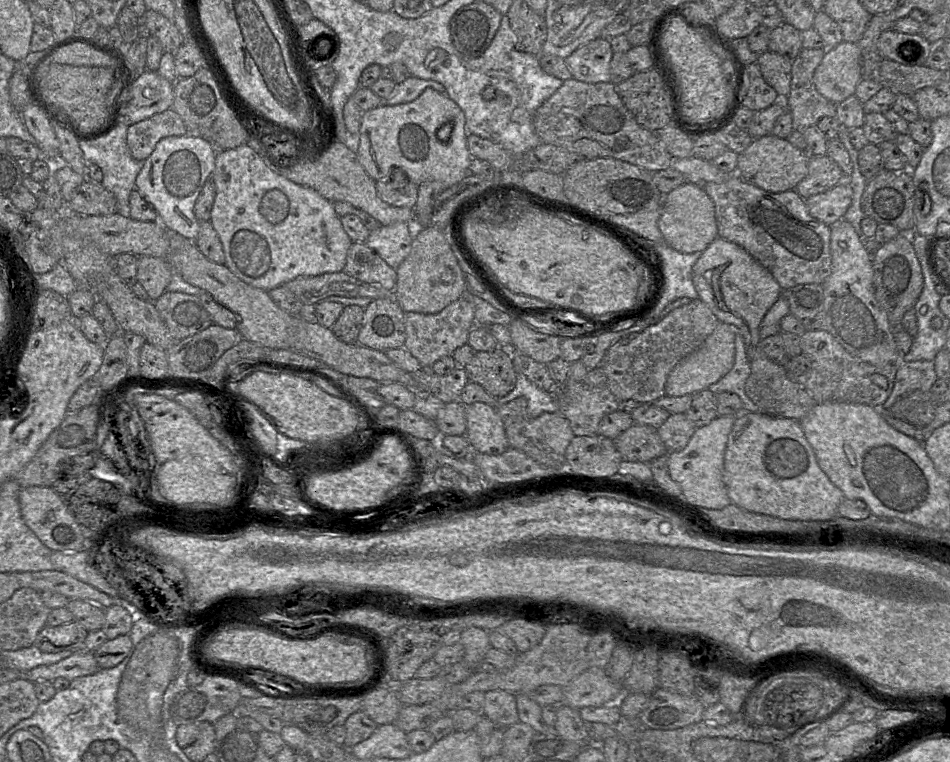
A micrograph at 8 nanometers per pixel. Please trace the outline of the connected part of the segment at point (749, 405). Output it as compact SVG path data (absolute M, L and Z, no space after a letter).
M736 332L734 344L735 355L732 369L707 389L715 395L722 392L736 394L743 403L743 412L755 413L759 409L745 393L745 383L750 375L750 363L741 333Z

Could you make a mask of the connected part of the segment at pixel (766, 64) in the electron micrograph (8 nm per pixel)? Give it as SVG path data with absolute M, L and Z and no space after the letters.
M772 51L759 54L756 61L764 80L785 99L790 92L792 61Z

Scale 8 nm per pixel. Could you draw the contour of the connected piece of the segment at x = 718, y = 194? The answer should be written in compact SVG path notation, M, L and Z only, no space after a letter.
M736 173L722 183L708 182L702 187L714 203L718 237L745 249L772 274L782 290L801 284L822 285L830 275L831 227L810 215L805 199L795 190L772 193L743 180Z

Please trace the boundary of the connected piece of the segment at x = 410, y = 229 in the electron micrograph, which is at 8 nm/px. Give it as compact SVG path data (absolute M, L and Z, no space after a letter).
M394 223L371 231L365 244L390 267L397 269L411 251L415 227L412 223Z

